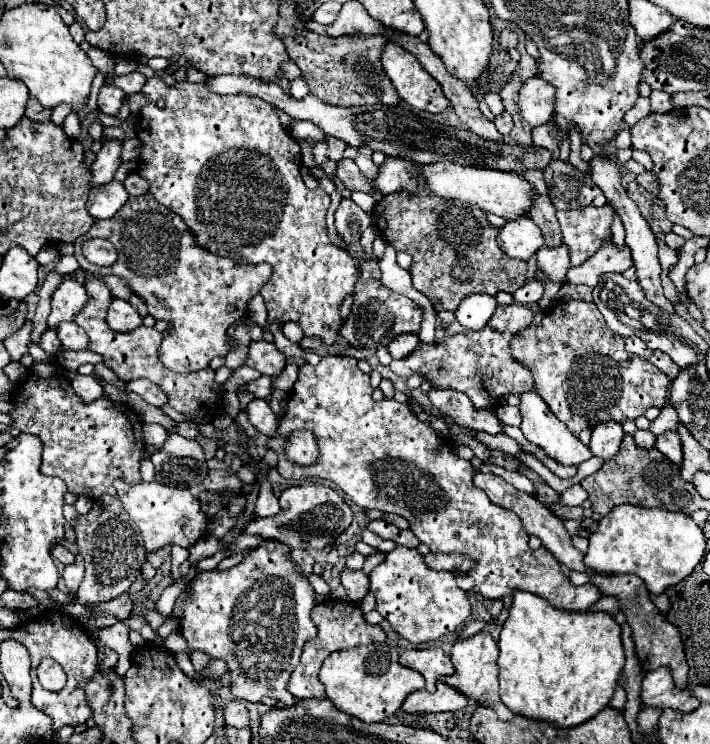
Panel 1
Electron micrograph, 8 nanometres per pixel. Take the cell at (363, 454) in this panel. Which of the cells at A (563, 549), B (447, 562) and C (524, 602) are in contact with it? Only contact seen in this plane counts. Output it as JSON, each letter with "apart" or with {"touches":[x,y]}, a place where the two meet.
{"A":{"touches":[499,505]},"B":{"touches":[461,556]},"C":{"touches":[549,601]}}

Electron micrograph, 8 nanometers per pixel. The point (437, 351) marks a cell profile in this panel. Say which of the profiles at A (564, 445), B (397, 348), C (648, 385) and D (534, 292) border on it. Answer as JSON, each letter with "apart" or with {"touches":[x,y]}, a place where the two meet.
{"A":{"touches":[526,390]},"B":{"touches":[408,354]},"C":{"touches":[520,360]},"D":{"touches":[520,303]}}

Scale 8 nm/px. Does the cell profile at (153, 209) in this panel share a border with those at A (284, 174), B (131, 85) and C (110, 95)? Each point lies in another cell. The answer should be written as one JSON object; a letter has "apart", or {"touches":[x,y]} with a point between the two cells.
{"A":{"touches":[210,250]},"B":"apart","C":"apart"}

